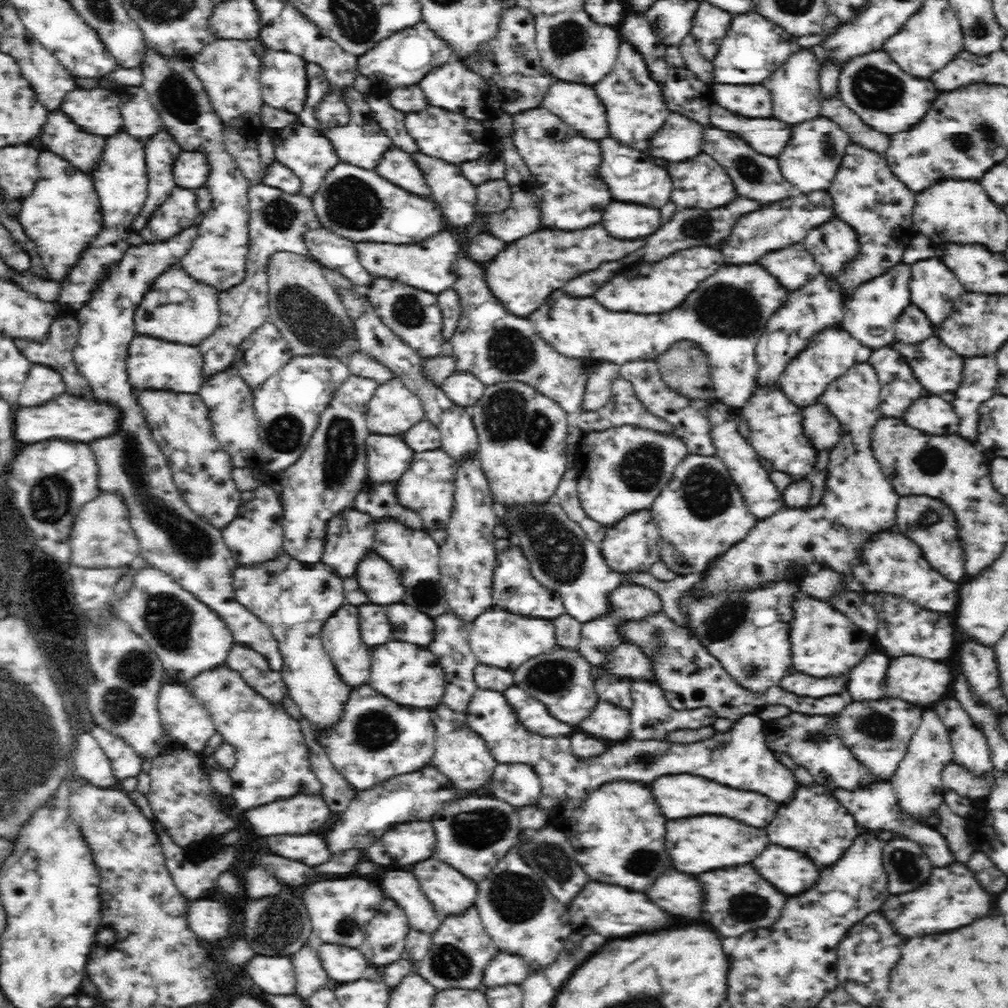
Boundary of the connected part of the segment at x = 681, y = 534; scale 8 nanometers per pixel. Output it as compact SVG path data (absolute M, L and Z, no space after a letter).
M688 453L677 465L668 486L660 492L649 509L659 533L662 535L660 561L680 576L703 572L711 559L740 542L758 522L747 510L737 484L732 480L728 467L716 455L707 457Z

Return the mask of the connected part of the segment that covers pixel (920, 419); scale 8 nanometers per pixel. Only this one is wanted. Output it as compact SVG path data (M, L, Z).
M940 396L918 398L902 418L908 425L933 435L956 435L959 429L954 406Z

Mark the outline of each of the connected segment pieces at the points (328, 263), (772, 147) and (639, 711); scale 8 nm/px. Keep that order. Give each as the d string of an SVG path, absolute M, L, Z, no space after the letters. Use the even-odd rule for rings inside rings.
M326 228L306 234L307 247L321 267L338 270L355 285L370 287L373 274L361 266L358 249L354 242L337 236Z
M712 106L710 120L716 128L734 132L752 148L766 156L778 156L790 142L792 126L778 118L738 118L728 110Z
M632 679L632 707L631 707L631 733L630 738L638 740L646 740L656 738L662 740L666 738L670 732L674 730L682 730L682 728L704 728L704 726L712 726L719 724L714 711L711 709L696 708L694 710L675 710L666 698L666 693L662 687L654 682L638 681Z

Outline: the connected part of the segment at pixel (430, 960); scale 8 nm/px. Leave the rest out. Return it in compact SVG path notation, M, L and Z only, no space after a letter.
M470 905L461 913L450 913L433 932L426 956L419 960L417 973L432 986L446 989L476 989L483 987L486 966L499 953L494 939L486 932L478 907Z

